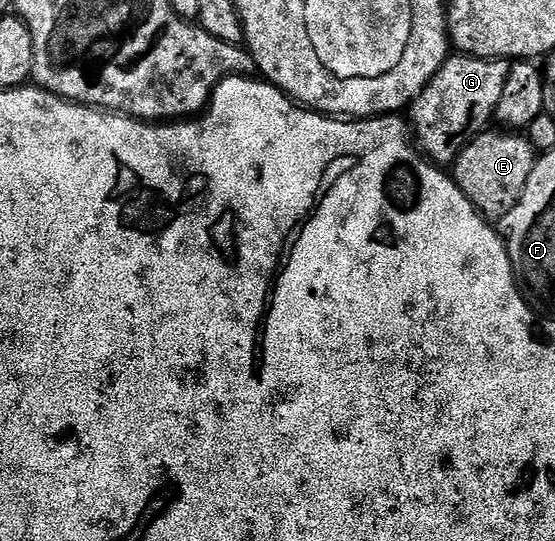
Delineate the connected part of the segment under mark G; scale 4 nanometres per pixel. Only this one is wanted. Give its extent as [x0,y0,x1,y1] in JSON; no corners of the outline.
[407,52,509,164]

